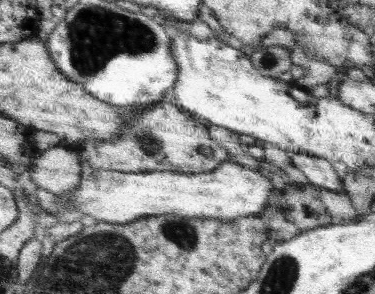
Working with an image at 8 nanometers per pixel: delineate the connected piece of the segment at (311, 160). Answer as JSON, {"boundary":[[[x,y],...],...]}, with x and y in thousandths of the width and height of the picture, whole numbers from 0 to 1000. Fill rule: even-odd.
{"boundary":[[[776,514],[771,527],[784,575],[811,612],[851,639],[917,656],[915,599],[872,541],[808,514]]]}

